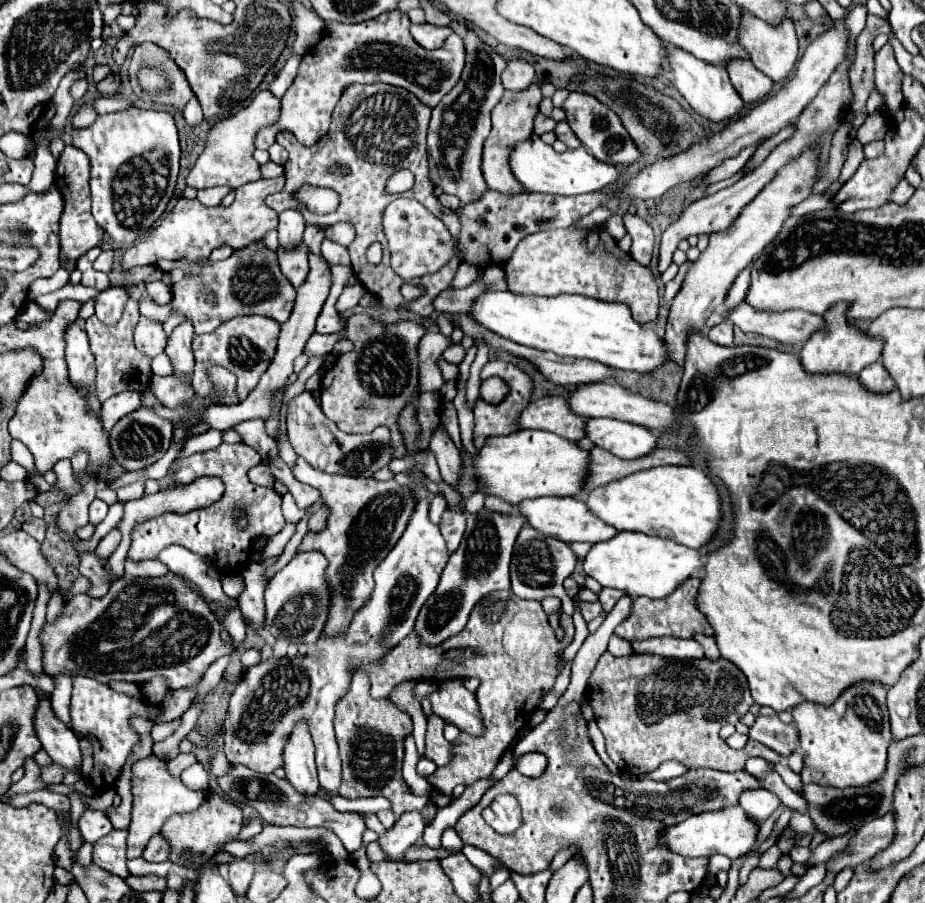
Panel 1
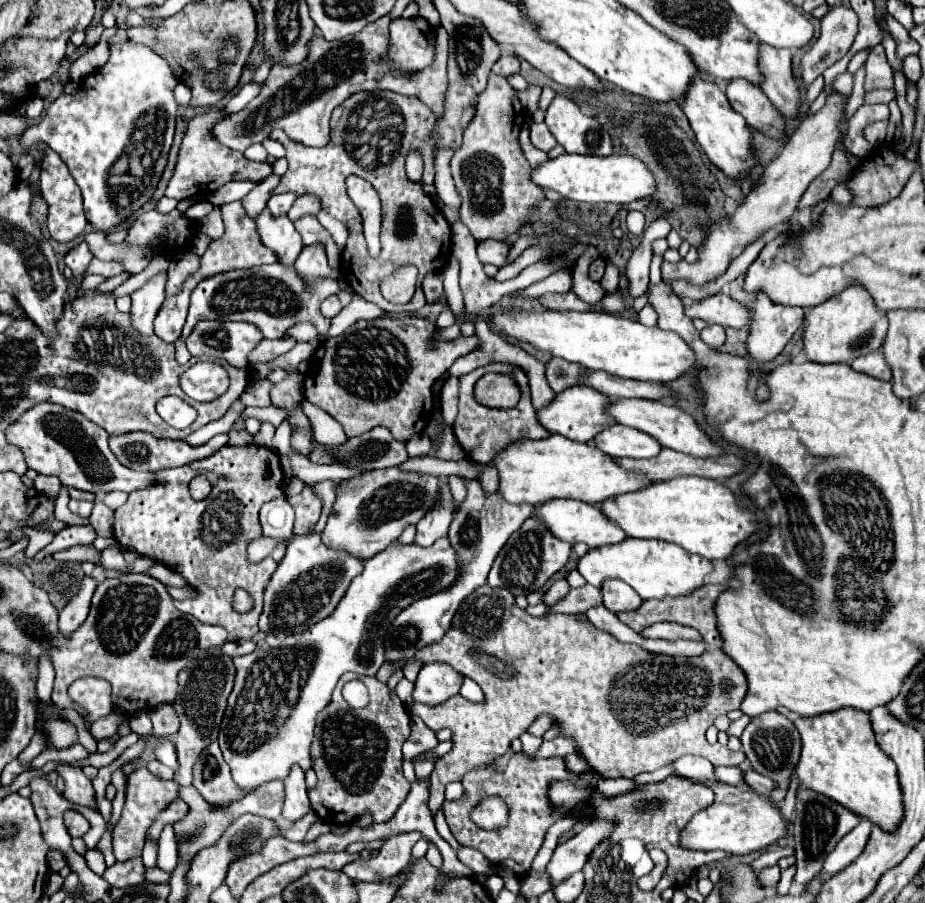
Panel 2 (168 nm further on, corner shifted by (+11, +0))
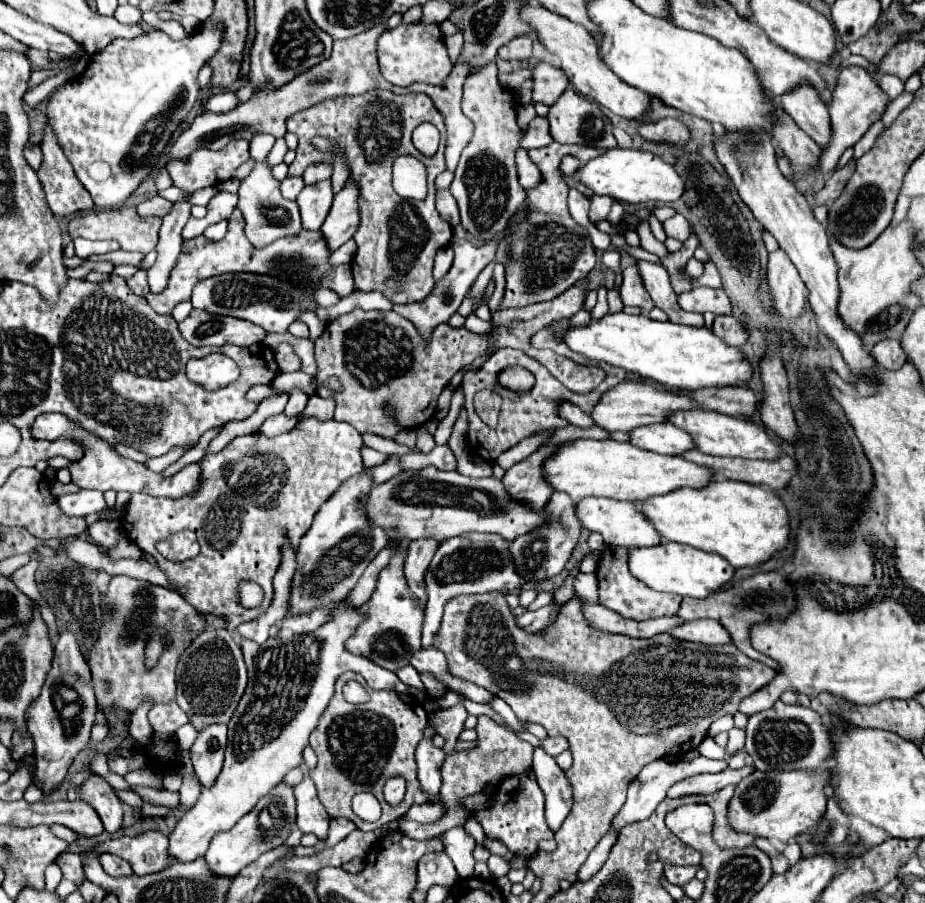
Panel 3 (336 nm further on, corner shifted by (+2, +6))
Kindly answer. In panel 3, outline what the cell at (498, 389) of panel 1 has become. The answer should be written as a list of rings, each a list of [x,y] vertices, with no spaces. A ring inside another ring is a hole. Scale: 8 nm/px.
[[[508,367],[498,375],[500,383],[512,391],[530,391],[534,385],[534,375],[522,367]]]

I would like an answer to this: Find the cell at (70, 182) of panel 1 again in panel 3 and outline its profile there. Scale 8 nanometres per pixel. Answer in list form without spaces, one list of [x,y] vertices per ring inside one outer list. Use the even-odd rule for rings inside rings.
[[[46,125],[44,141],[40,145],[44,159],[38,169],[38,179],[42,181],[46,203],[54,215],[62,217],[80,211],[90,211],[94,207],[90,193],[78,181],[66,155],[62,153],[62,149],[54,139],[56,137],[52,129]]]

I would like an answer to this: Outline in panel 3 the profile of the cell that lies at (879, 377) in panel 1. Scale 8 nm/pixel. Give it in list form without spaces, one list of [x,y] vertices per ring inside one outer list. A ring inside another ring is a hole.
[[[886,339],[872,347],[872,357],[884,369],[900,369],[906,363],[906,353],[898,339]]]

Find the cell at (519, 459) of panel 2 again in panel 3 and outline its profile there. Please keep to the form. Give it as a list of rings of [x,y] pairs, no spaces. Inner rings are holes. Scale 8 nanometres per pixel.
[[[576,439],[564,443],[560,451],[544,463],[544,475],[556,491],[568,493],[574,501],[582,501],[586,497],[610,497],[634,503],[654,495],[666,495],[678,487],[702,489],[714,479],[706,467],[698,467],[682,457],[644,451],[632,443],[618,443],[614,439]]]

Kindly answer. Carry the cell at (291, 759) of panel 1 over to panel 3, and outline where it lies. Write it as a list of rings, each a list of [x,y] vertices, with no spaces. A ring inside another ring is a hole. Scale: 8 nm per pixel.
[[[304,775],[304,781],[296,785],[294,793],[296,793],[296,801],[298,801],[298,819],[296,819],[298,829],[302,833],[316,835],[318,841],[324,841],[328,837],[330,817],[326,815],[326,809],[318,801],[316,787],[308,775]]]

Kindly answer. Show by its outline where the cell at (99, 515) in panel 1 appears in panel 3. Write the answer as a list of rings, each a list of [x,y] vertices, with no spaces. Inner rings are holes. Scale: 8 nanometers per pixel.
[[[80,489],[76,493],[66,493],[58,497],[58,505],[66,515],[74,515],[74,517],[84,517],[88,513],[106,509],[104,495],[100,491],[88,491],[88,489]]]

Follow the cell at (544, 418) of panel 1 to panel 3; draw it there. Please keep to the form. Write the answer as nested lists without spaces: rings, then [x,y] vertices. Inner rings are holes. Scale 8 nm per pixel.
[[[622,381],[618,387],[604,393],[602,401],[592,411],[592,419],[598,427],[602,427],[606,431],[632,431],[634,427],[644,427],[650,423],[664,423],[668,419],[668,415],[672,415],[676,411],[690,411],[696,407],[698,405],[688,395],[658,389],[652,383]]]

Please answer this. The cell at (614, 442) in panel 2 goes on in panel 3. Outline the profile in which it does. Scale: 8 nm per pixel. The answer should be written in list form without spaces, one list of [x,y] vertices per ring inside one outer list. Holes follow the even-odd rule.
[[[672,423],[638,427],[630,431],[630,437],[632,437],[632,445],[654,451],[654,453],[666,453],[666,455],[682,455],[696,447],[688,431]]]

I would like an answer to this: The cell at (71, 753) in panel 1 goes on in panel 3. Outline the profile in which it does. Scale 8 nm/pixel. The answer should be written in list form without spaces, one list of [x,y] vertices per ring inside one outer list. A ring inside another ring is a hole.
[[[90,777],[80,787],[80,799],[96,809],[108,833],[116,833],[122,827],[122,803],[104,777]]]

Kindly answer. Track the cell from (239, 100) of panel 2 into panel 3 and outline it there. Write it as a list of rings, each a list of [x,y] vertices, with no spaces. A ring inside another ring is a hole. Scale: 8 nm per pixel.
[[[226,91],[226,93],[216,93],[216,95],[212,95],[212,97],[204,103],[204,111],[210,111],[210,113],[228,113],[228,111],[232,111],[236,105],[238,105],[236,95],[234,95],[232,91]]]

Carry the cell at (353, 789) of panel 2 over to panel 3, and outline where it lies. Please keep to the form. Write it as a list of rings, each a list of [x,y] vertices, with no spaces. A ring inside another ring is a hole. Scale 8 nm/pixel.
[[[344,673],[336,681],[334,697],[330,699],[326,711],[322,713],[318,727],[310,735],[310,745],[318,755],[318,763],[308,771],[310,779],[318,789],[318,799],[326,807],[332,819],[346,817],[356,823],[360,831],[376,831],[390,821],[400,819],[412,805],[422,803],[438,803],[438,795],[426,795],[418,783],[414,751],[418,741],[422,739],[422,725],[426,725],[424,707],[408,695],[400,695],[396,691],[374,691],[372,701],[366,705],[350,705],[342,697],[342,687],[346,681],[358,681],[366,687],[366,681],[358,673]],[[402,775],[408,783],[408,791],[404,801],[398,807],[392,807],[382,797],[382,787],[388,777]],[[368,791],[382,805],[382,817],[374,823],[366,823],[354,815],[350,801],[356,793]]]

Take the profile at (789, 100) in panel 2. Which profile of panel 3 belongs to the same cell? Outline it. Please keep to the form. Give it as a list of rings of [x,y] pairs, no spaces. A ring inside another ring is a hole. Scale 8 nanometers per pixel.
[[[800,85],[794,91],[784,93],[780,97],[780,105],[786,113],[790,113],[794,123],[820,145],[820,149],[830,143],[830,115],[824,101],[812,87]]]

